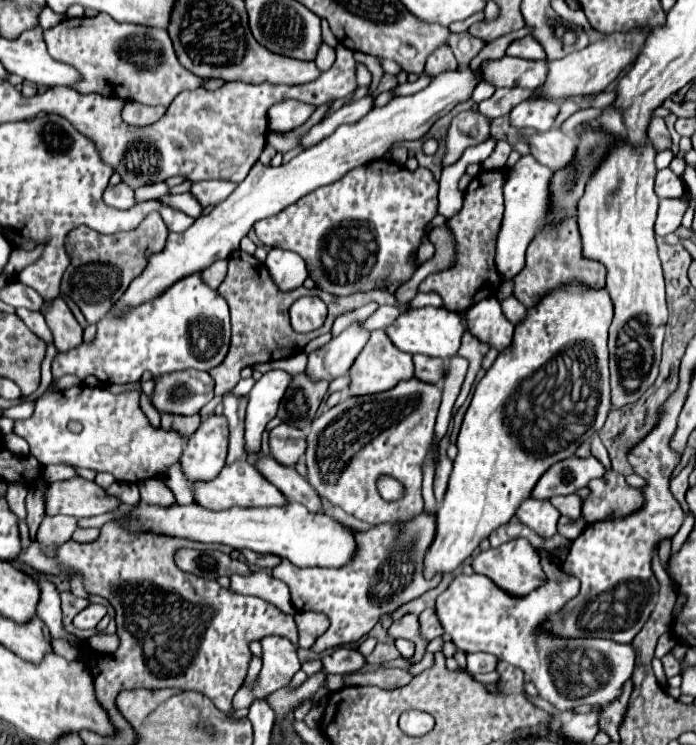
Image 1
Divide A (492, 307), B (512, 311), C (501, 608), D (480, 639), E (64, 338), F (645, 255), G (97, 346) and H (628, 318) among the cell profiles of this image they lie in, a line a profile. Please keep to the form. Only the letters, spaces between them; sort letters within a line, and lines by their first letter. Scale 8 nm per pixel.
A
B
C D
E
F H
G

